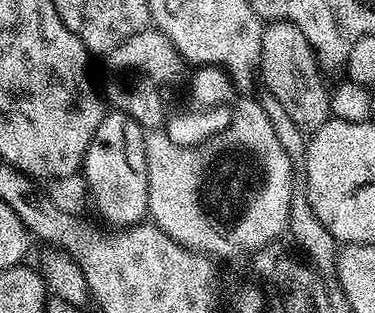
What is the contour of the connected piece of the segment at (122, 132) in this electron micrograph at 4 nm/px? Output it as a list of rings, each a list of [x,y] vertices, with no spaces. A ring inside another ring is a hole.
[[[119,112],[105,113],[98,132],[90,140],[82,173],[88,183],[91,205],[112,228],[143,223],[148,213],[148,173],[146,172],[146,131],[130,116]]]

